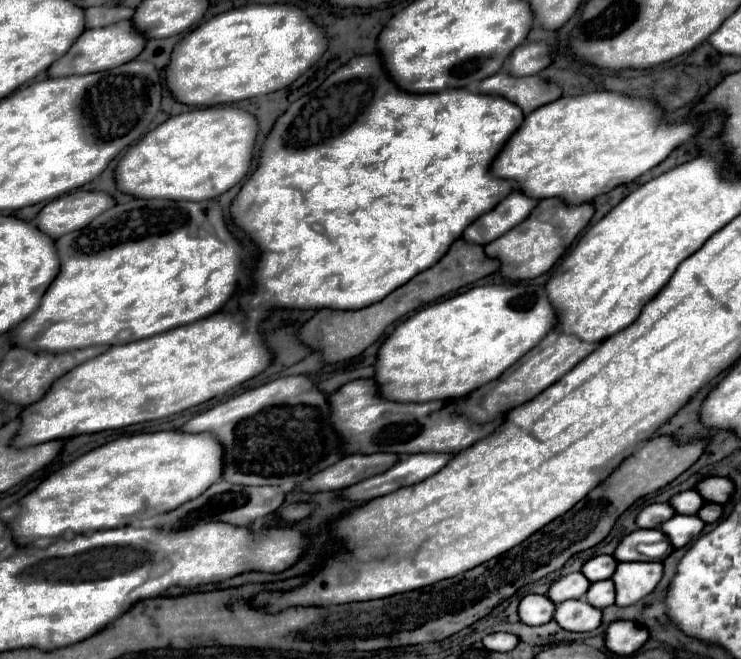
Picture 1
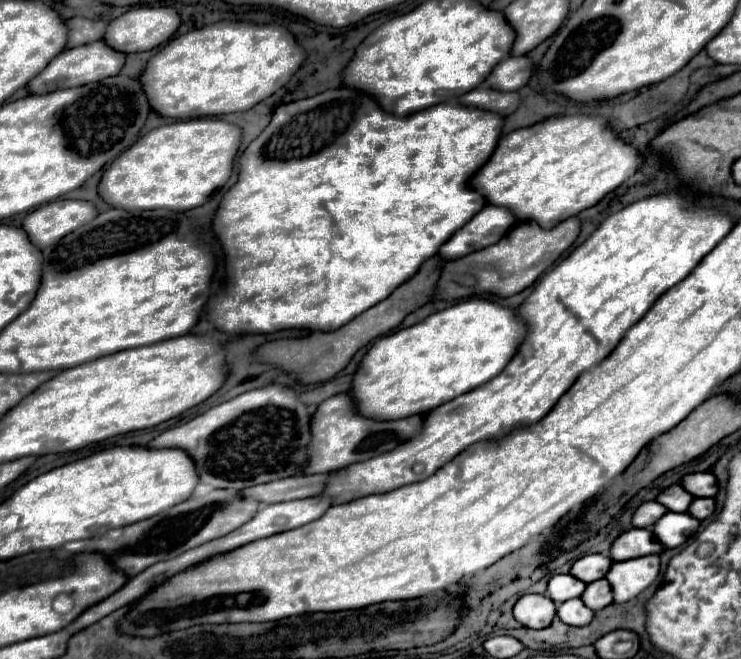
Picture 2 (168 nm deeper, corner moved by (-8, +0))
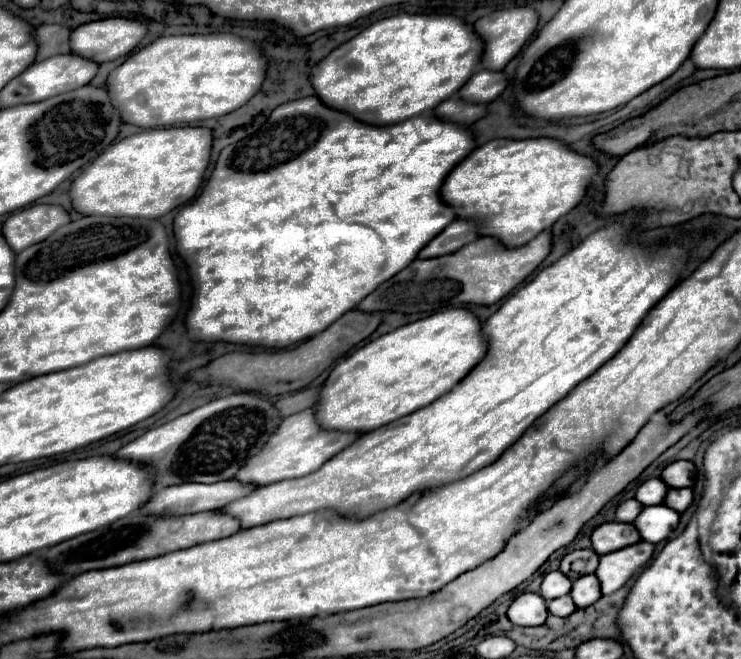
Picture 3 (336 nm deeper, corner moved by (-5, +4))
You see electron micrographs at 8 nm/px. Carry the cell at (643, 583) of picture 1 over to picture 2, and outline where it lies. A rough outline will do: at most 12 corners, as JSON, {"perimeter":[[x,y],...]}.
{"perimeter":[[658,556],[614,562],[606,580],[628,602],[660,572]]}

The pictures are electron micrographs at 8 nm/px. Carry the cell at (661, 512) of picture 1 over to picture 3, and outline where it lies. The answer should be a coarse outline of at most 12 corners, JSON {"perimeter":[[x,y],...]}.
{"perimeter":[[625,500],[615,510],[617,522],[633,522],[643,510],[637,500]]}

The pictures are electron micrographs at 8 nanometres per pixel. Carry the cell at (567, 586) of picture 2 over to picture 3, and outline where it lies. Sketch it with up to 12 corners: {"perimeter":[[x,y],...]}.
{"perimeter":[[549,572],[541,584],[543,600],[569,594],[571,578]]}

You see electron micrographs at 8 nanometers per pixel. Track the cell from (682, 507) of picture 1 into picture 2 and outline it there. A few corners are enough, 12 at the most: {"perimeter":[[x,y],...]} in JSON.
{"perimeter":[[670,486],[658,496],[672,512],[686,512],[694,496],[682,486]]}

